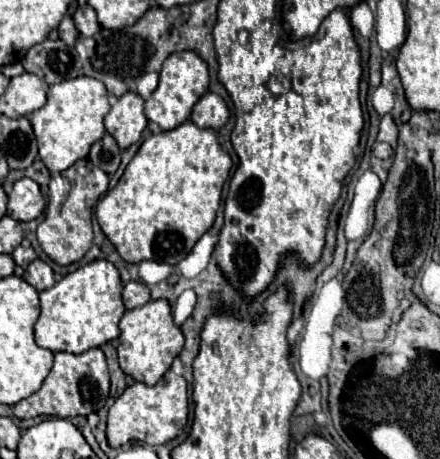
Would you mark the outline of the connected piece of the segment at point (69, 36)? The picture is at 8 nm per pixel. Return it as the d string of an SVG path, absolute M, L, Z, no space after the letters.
M65 16L57 30L59 30L59 38L61 38L67 46L73 46L73 44L75 44L75 40L77 40L79 34L77 34L77 30L75 30L75 24L73 24L71 16Z

